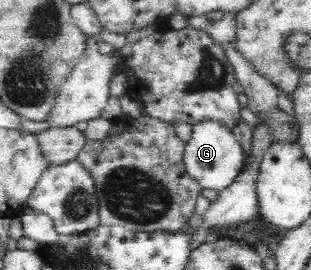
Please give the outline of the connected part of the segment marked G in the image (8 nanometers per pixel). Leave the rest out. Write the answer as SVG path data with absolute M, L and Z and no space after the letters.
M202 122L194 126L194 136L185 143L183 162L187 173L199 182L202 189L211 189L216 192L226 190L232 186L237 176L243 173L245 167L244 150L236 141L232 132L219 126L216 122Z

